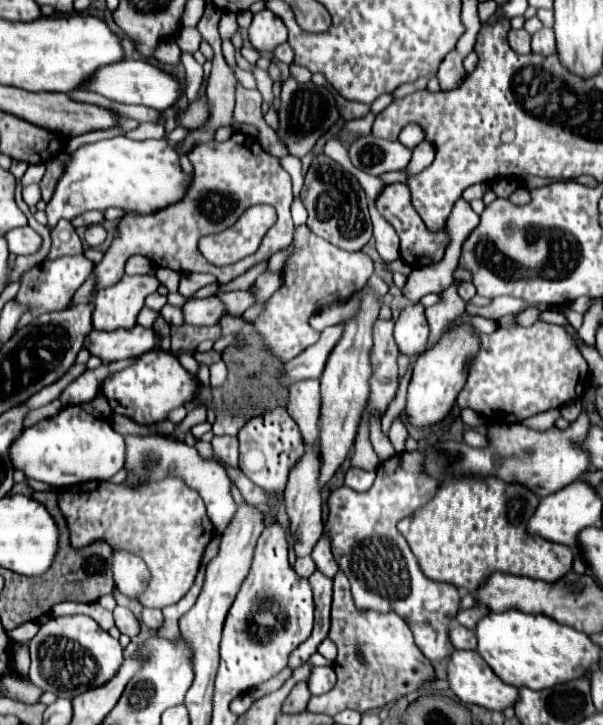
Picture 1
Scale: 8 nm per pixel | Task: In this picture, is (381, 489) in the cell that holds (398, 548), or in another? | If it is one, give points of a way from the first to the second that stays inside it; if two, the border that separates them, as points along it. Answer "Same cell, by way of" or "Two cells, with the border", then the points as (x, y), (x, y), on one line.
Same cell, by way of (383, 521)

